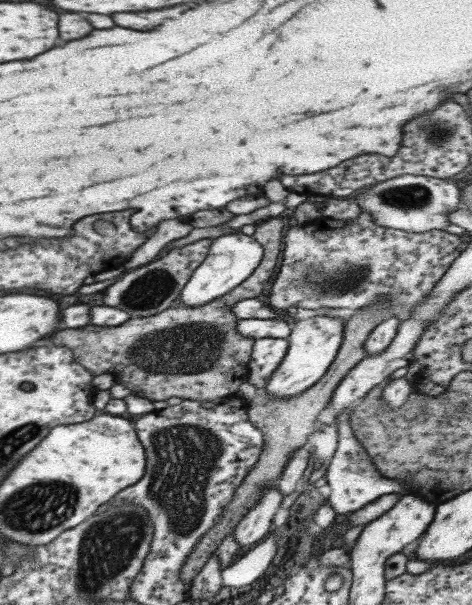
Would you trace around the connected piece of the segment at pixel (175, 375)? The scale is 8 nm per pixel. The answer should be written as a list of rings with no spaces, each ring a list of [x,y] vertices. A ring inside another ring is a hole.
[[[274,217],[255,226],[253,237],[256,242],[274,252],[263,252],[258,266],[242,284],[202,306],[179,304],[152,316],[129,318],[118,326],[94,326],[88,323],[80,328],[58,329],[42,342],[65,346],[72,353],[73,361],[94,375],[114,372],[114,382],[127,388],[129,394],[135,397],[149,401],[166,400],[172,396],[214,401],[230,396],[248,376],[247,362],[253,338],[240,336],[235,331],[238,318],[229,308],[238,301],[255,298],[262,292],[278,260],[280,242],[276,236],[280,236],[280,228],[274,222]]]

